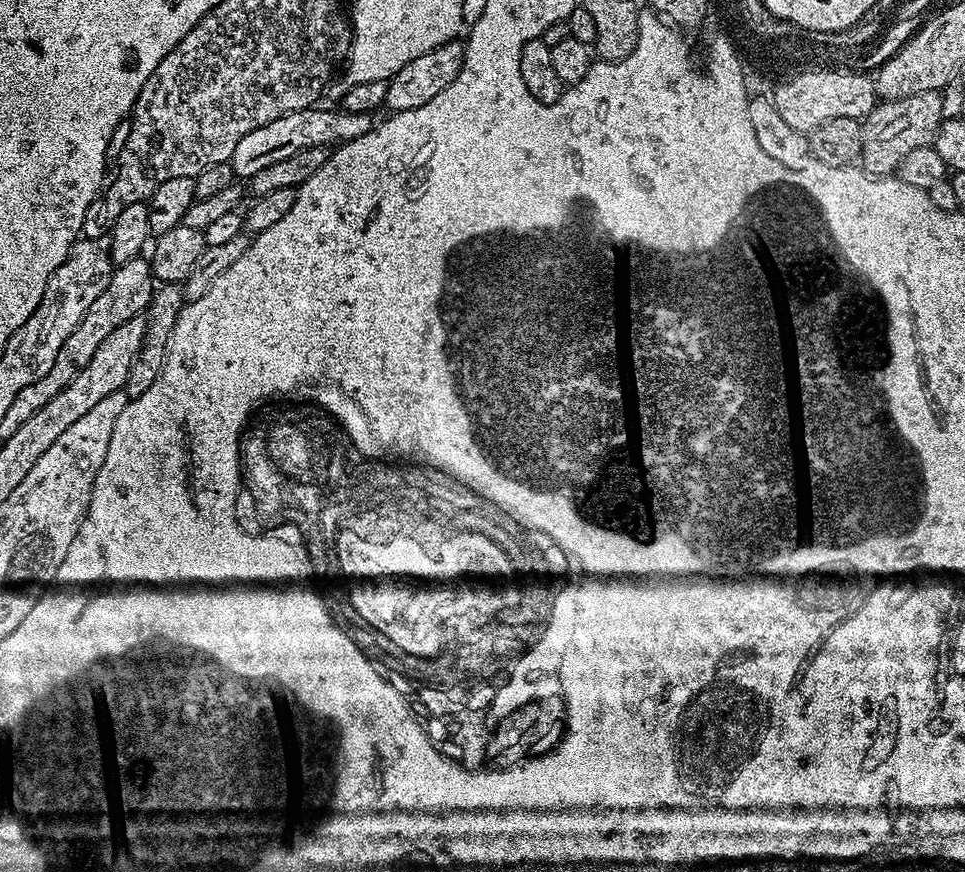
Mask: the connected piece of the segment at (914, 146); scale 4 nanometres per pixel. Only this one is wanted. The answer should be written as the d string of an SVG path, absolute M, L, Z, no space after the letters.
M940 92L910 94L910 98L877 103L872 113L864 117L860 126L859 167L871 176L892 176L899 169L906 154L918 150L918 146L935 145L936 135L945 119Z

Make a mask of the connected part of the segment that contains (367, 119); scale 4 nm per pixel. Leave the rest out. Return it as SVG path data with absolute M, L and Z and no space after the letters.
M320 107L303 108L282 118L274 118L274 122L266 122L266 126L258 126L258 130L250 130L250 134L246 134L242 142L234 146L234 154L230 161L233 173L237 177L250 178L265 166L282 162L282 158L290 158L290 154L298 154L298 150L306 150L310 146L328 148L349 144L354 138L362 138L362 134L371 132L374 127L373 117L369 113L354 114L343 110L335 112L332 108Z

